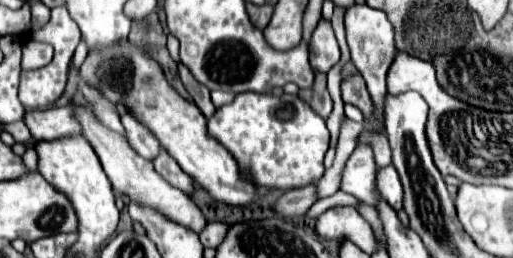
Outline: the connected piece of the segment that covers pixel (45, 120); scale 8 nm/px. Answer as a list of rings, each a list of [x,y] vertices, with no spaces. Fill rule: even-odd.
[[[73,106],[31,112],[27,110],[23,122],[35,140],[55,140],[69,134],[81,134],[81,126],[73,118]]]

